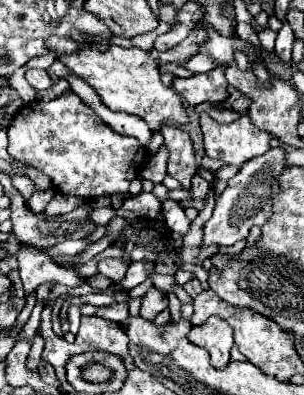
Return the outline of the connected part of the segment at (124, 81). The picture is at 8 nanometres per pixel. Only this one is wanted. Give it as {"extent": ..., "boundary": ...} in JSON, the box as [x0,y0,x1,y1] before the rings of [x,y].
{"extent":[57,46,187,132],"boundary":[[[83,46],[81,50],[71,54],[59,54],[57,60],[63,62],[73,74],[81,76],[99,94],[105,106],[109,106],[111,110],[141,116],[153,132],[161,130],[163,122],[175,126],[187,122],[181,98],[175,94],[175,90],[163,86],[159,78],[159,60],[151,58],[149,52],[123,46],[115,46],[101,52],[97,46]]]}

